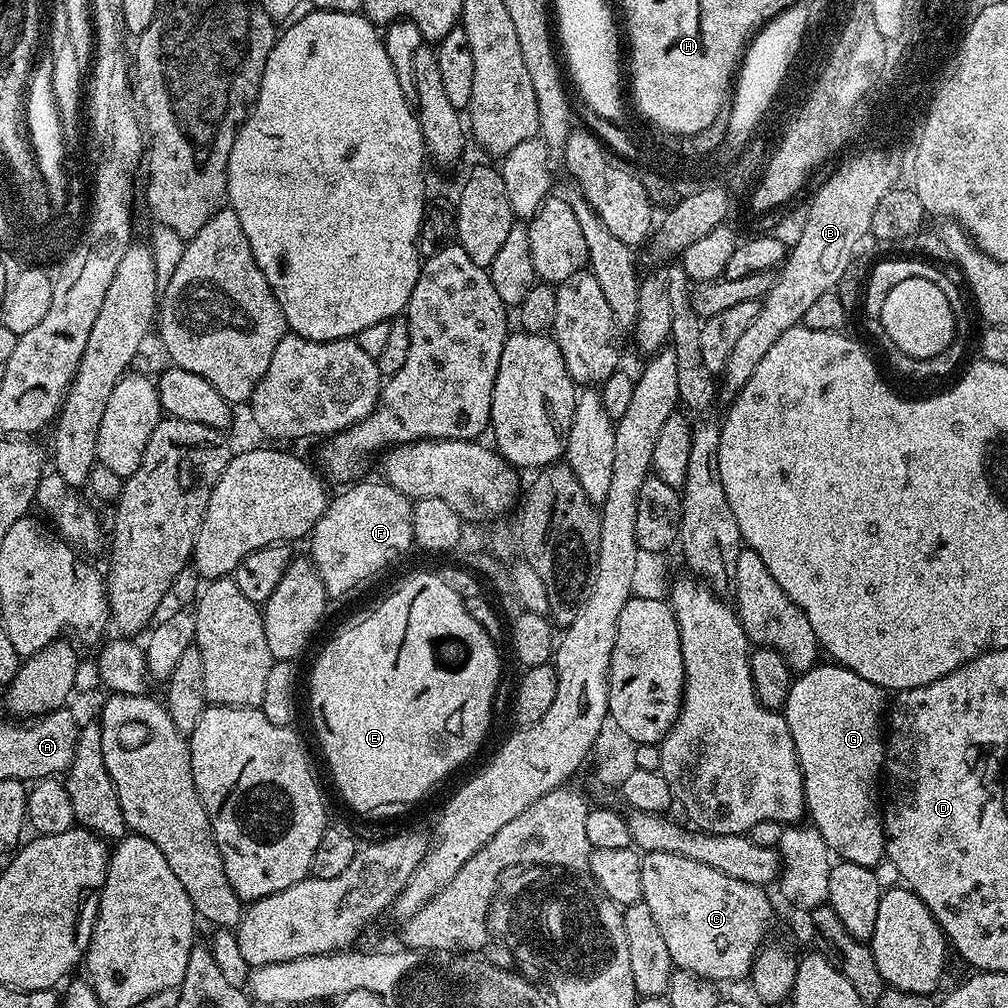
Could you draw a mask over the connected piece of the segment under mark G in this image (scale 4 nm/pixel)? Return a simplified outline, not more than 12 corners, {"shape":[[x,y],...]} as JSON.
{"shape":[[835,662],[782,715],[811,823],[840,860],[885,859],[885,689]]}

